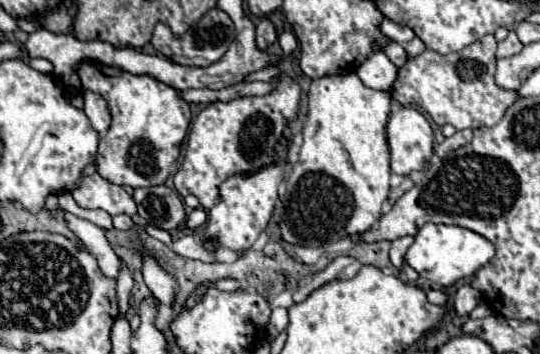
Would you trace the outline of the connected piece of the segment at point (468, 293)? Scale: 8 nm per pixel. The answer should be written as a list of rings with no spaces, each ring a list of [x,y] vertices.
[[[462,285],[462,287],[452,295],[452,307],[454,307],[456,315],[466,317],[466,315],[478,305],[480,297],[482,297],[480,291],[476,291],[476,289],[470,287],[470,285]]]

